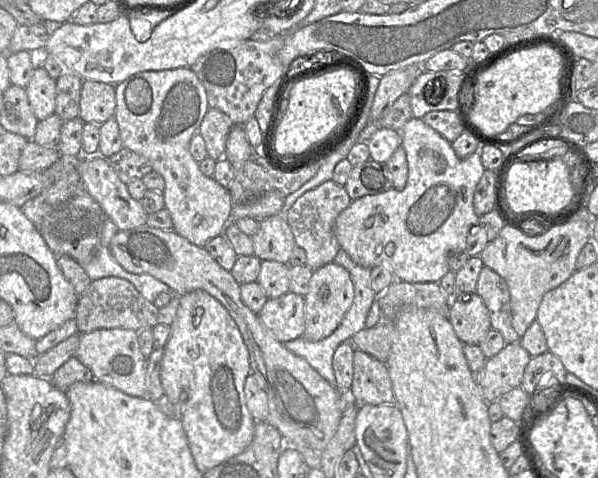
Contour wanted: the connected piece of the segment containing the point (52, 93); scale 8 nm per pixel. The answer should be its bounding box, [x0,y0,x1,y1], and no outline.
[25,67,56,121]

